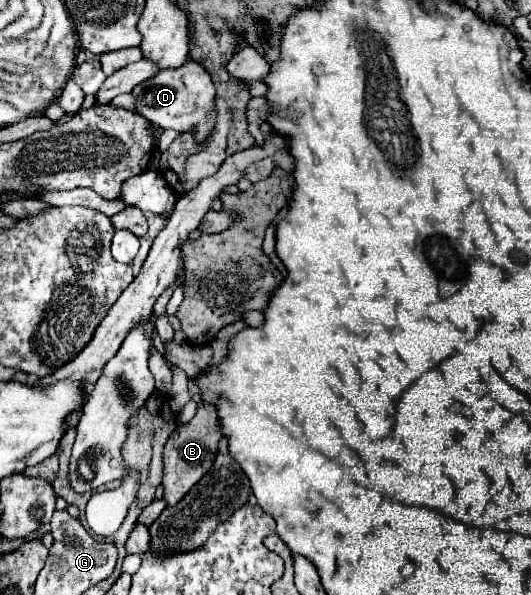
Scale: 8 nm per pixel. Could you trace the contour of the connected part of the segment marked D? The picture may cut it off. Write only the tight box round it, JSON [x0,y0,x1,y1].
[132,60,214,142]

